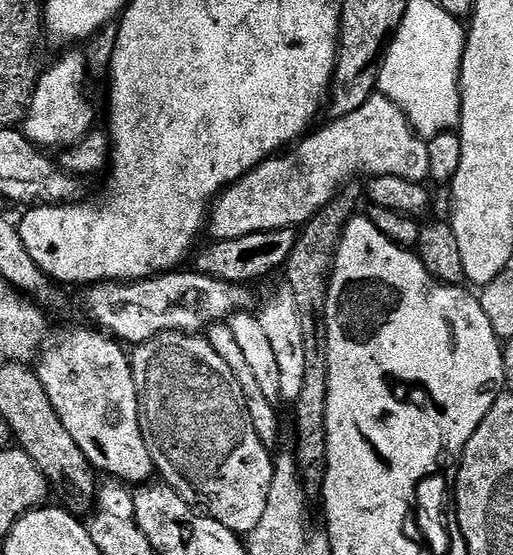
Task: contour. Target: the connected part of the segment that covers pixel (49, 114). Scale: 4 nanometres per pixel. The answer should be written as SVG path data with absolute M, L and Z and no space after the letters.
M68 50L64 57L57 62L53 68L45 67L40 73L40 79L36 81L36 89L32 95L32 100L28 104L28 114L22 121L22 131L33 144L44 150L52 150L48 148L58 148L57 150L65 150L79 143L81 139L91 132L96 123L96 112L92 109L92 104L88 101L88 96L84 93L84 75L90 72L88 61L85 53L72 52L76 50Z

